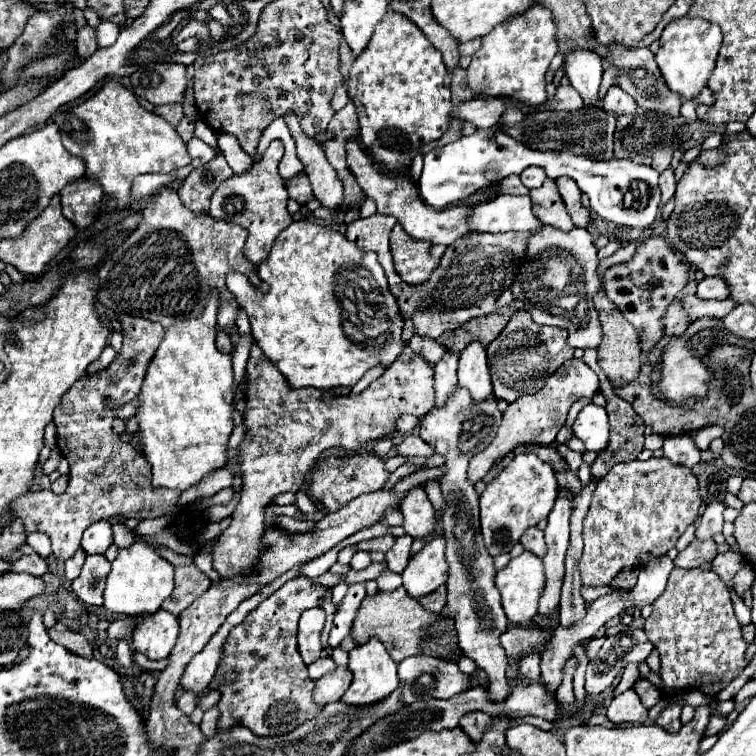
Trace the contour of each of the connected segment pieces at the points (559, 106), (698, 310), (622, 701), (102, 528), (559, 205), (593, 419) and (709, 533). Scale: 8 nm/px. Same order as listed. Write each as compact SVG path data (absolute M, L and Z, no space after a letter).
M566 84L566 86L558 86L556 90L556 96L552 98L552 102L546 102L544 106L548 110L566 110L566 112L572 112L572 110L580 110L582 108L582 100L578 96L578 92Z
M692 294L684 296L680 302L684 304L684 312L688 312L690 322L694 322L698 318L716 318L716 320L720 320L720 318L724 318L724 314L728 314L736 306L736 302L730 300L730 298L726 298L722 302L714 302L714 300L698 300Z
M630 688L612 698L606 716L616 724L644 724L648 720L648 708L642 706L638 694Z
M98 520L90 524L82 538L82 548L86 554L104 554L112 544L112 528L108 520Z
M548 178L540 188L530 190L530 198L532 198L532 208L536 218L540 218L544 224L556 226L560 230L572 230L574 224L564 208L564 202L556 190L556 184Z
M586 404L580 410L572 430L584 442L586 450L602 452L608 444L608 416L606 416L606 410L602 406L596 406L596 404Z
M710 502L706 506L706 510L700 518L700 524L696 528L696 538L698 540L710 540L710 538L714 538L716 534L722 532L722 524L724 524L722 512L724 512L722 502Z

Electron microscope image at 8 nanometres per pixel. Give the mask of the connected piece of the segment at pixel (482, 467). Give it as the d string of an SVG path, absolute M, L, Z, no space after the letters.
M572 358L568 360L568 364L562 364L552 376L548 376L546 386L542 390L538 390L536 394L524 394L516 402L508 404L492 444L470 460L468 478L472 482L478 482L480 478L484 478L484 474L492 468L496 460L504 458L510 450L514 450L520 444L544 444L544 446L552 444L556 440L556 434L566 422L570 406L580 398L592 398L596 392L598 392L598 376L582 358Z

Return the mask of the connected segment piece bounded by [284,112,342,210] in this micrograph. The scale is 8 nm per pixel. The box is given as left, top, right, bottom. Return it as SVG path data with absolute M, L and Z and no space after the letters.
M286 112L284 122L286 122L288 130L292 132L292 138L296 140L296 152L310 178L314 196L322 202L322 206L336 210L342 202L342 184L340 184L334 168L326 160L322 144L316 144L316 140L308 138L302 132L300 122L294 112Z

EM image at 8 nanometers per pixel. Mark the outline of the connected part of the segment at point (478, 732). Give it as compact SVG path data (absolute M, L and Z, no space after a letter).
M468 712L460 720L460 728L470 736L472 742L476 742L476 740L482 738L482 732L484 732L488 722L490 722L488 714L484 714L484 712Z

